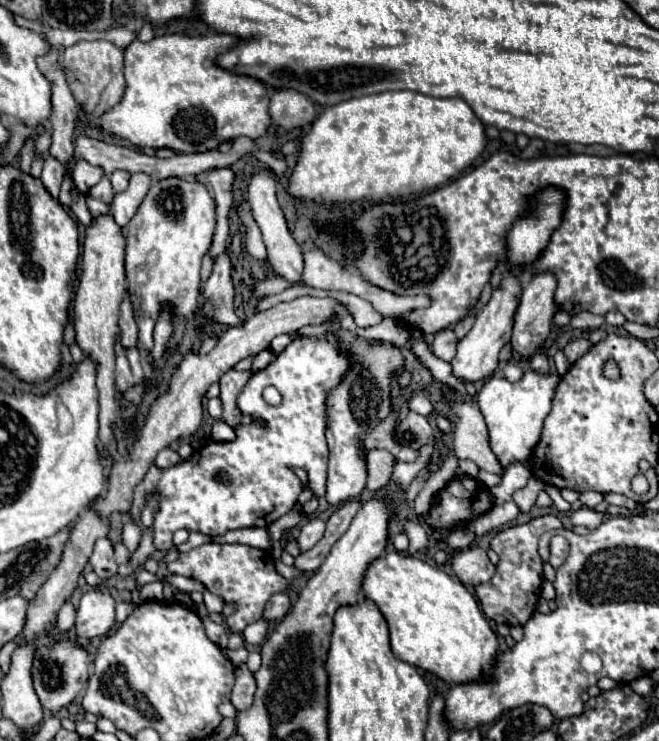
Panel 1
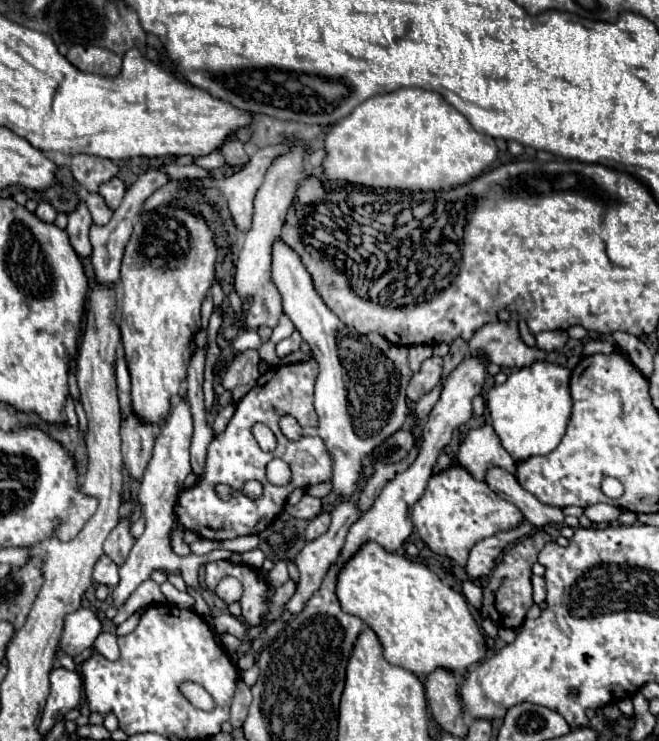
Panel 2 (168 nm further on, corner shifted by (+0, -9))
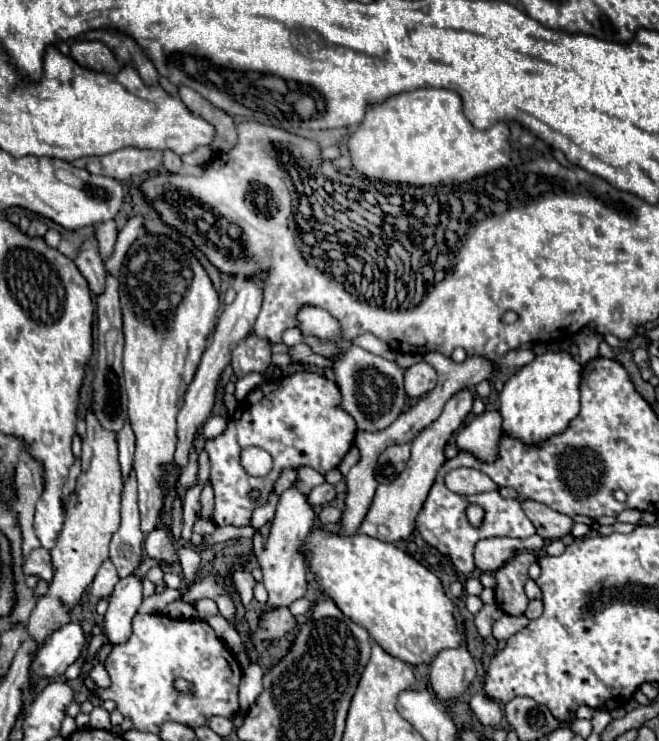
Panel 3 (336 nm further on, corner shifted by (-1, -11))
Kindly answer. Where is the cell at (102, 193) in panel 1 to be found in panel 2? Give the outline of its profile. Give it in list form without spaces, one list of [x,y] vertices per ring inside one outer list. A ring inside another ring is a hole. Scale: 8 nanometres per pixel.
[[[89,193],[89,195],[85,197],[85,203],[87,203],[87,209],[89,209],[89,213],[91,213],[91,217],[93,217],[93,221],[95,221],[97,225],[105,225],[105,223],[111,219],[113,211],[107,207],[107,203],[103,201],[101,195]]]

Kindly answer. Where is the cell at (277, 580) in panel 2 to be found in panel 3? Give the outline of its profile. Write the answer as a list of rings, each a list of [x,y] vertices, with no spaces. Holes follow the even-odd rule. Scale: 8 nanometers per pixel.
[[[296,485],[286,489],[276,505],[276,515],[270,525],[270,535],[264,545],[264,549],[256,551],[260,569],[264,573],[264,587],[268,591],[268,609],[278,609],[278,607],[290,607],[296,599],[304,597],[306,593],[306,563],[300,553],[300,543],[302,539],[310,533],[310,529],[316,523],[316,513],[312,505],[308,503],[308,495],[302,493]]]

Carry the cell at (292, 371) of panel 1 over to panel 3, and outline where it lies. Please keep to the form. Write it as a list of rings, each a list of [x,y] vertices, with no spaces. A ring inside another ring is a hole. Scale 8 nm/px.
[[[300,371],[278,381],[266,381],[240,401],[228,427],[222,435],[208,439],[204,451],[210,457],[212,489],[216,489],[214,523],[244,527],[250,525],[252,509],[266,503],[280,471],[286,467],[310,465],[320,473],[334,469],[352,447],[356,423],[342,407],[342,397],[336,383],[320,377],[318,373]],[[246,447],[262,447],[272,459],[274,467],[266,477],[252,477],[240,465],[240,453]],[[250,491],[258,491],[258,499],[250,499]]]

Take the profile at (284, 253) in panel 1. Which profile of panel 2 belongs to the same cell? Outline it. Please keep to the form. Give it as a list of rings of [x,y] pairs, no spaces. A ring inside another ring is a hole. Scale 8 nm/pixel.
[[[281,237],[273,243],[271,261],[271,281],[283,299],[283,311],[289,315],[301,337],[311,345],[311,353],[319,363],[315,383],[315,411],[319,415],[319,425],[313,433],[323,439],[331,455],[333,493],[351,497],[361,479],[363,459],[405,425],[409,413],[405,387],[413,375],[407,365],[407,347],[391,345],[383,351],[353,327],[349,329],[325,305],[301,257]]]

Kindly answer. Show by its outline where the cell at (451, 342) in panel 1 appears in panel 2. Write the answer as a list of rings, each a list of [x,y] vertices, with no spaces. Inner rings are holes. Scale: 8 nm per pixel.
[[[429,357],[423,361],[421,365],[421,371],[415,373],[409,381],[409,387],[407,387],[407,399],[417,403],[423,395],[431,393],[433,387],[437,387],[443,379],[443,357]]]

